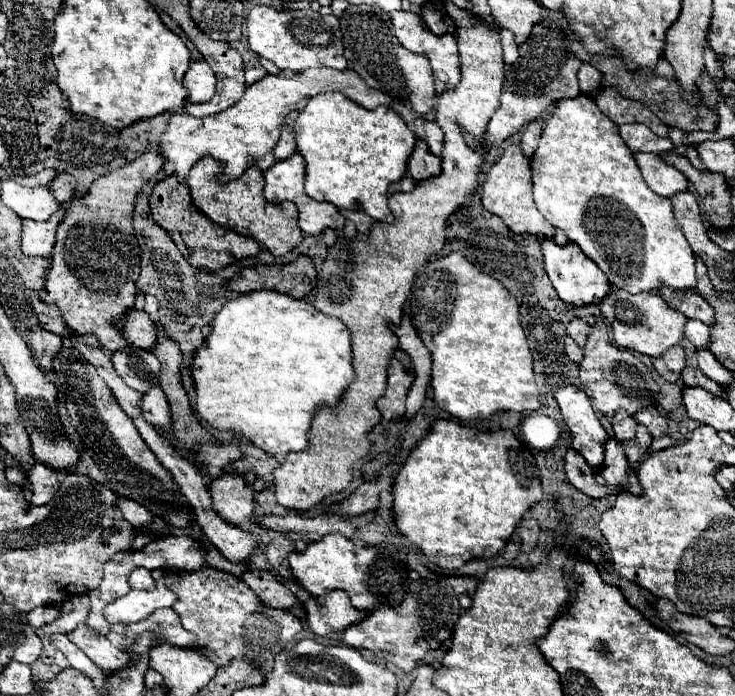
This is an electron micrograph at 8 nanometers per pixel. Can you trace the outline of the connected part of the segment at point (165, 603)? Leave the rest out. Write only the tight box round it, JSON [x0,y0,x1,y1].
[106,583,176,623]

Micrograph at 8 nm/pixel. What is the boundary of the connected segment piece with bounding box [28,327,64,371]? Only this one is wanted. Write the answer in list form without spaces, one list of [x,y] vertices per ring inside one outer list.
[[[36,327],[30,333],[28,345],[32,349],[32,353],[38,357],[38,363],[44,371],[52,371],[52,363],[54,363],[54,355],[58,355],[58,351],[62,351],[62,339],[54,333],[44,331],[42,327]]]

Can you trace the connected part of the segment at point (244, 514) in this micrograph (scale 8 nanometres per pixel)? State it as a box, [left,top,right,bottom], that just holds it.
[210,475,254,525]

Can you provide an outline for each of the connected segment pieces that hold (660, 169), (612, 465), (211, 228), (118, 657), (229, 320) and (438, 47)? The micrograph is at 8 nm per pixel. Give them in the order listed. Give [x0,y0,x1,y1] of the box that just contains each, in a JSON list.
[[634,153,688,197],[564,439,630,497],[150,175,260,271],[66,623,128,671],[192,291,354,457],[390,11,460,89]]

